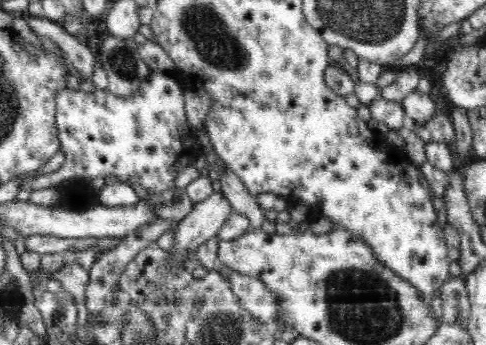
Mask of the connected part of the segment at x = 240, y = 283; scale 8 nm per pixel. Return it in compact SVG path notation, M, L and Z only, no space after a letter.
M215 267L219 273L226 275L231 289L239 298L240 306L252 313L263 323L277 322L278 299L260 280L250 275L243 275L227 267Z

